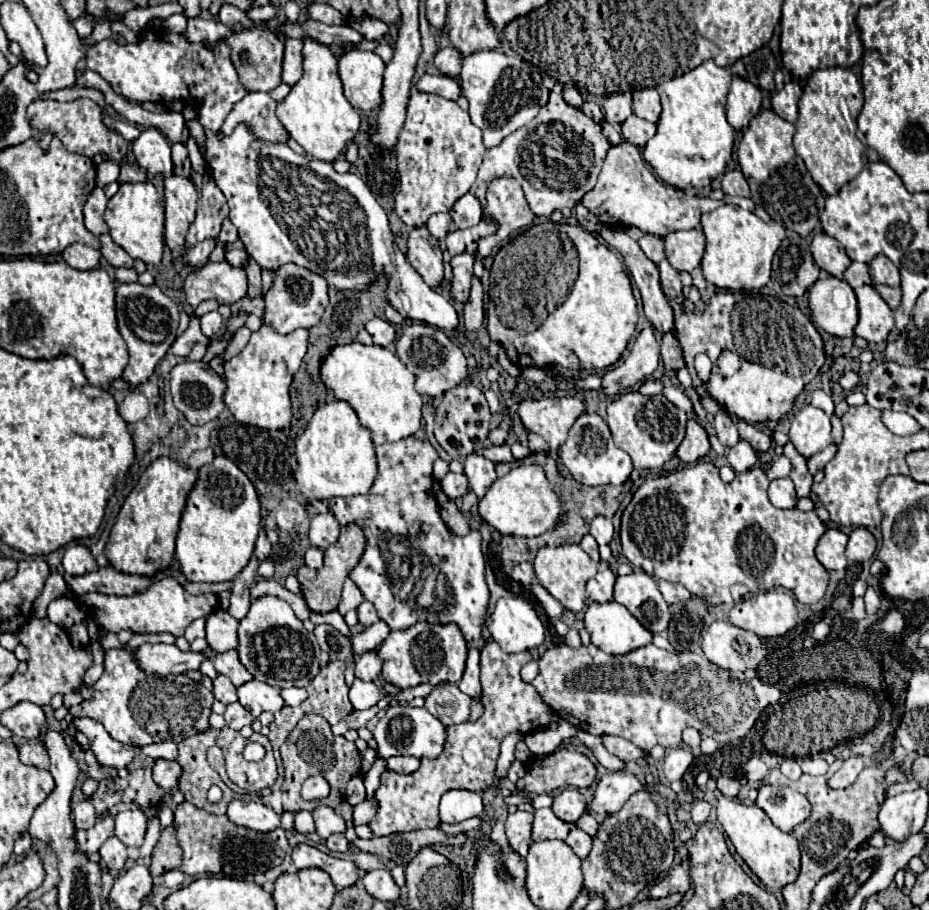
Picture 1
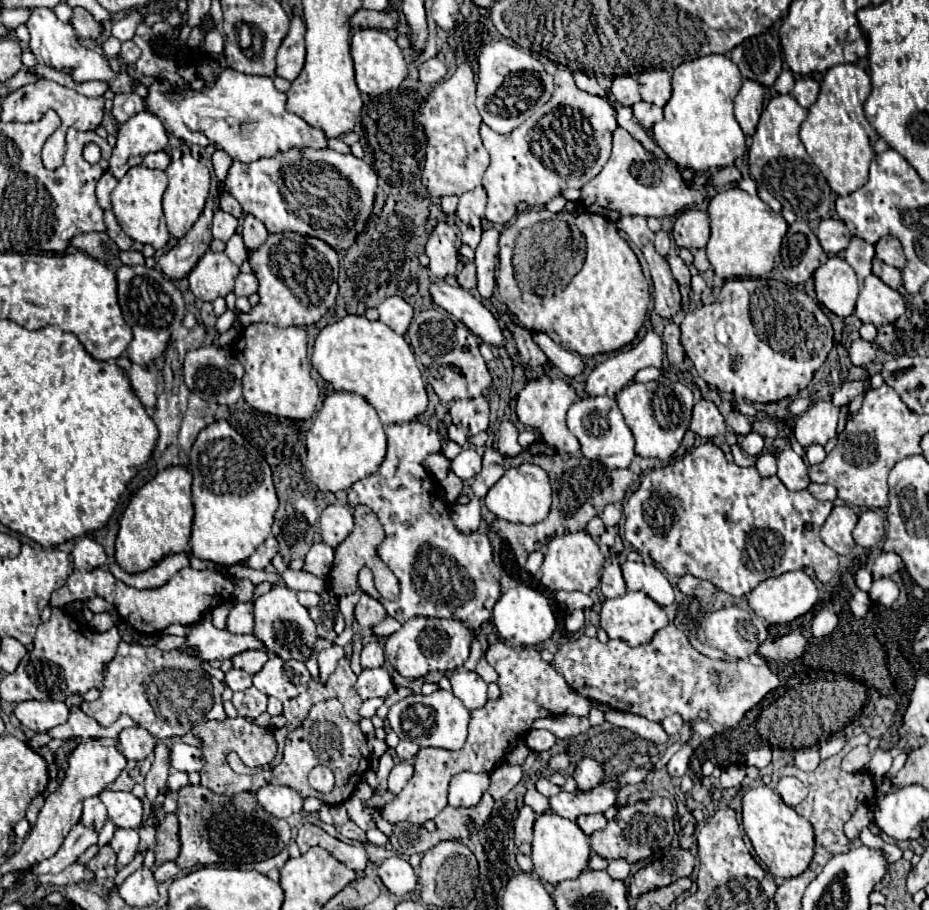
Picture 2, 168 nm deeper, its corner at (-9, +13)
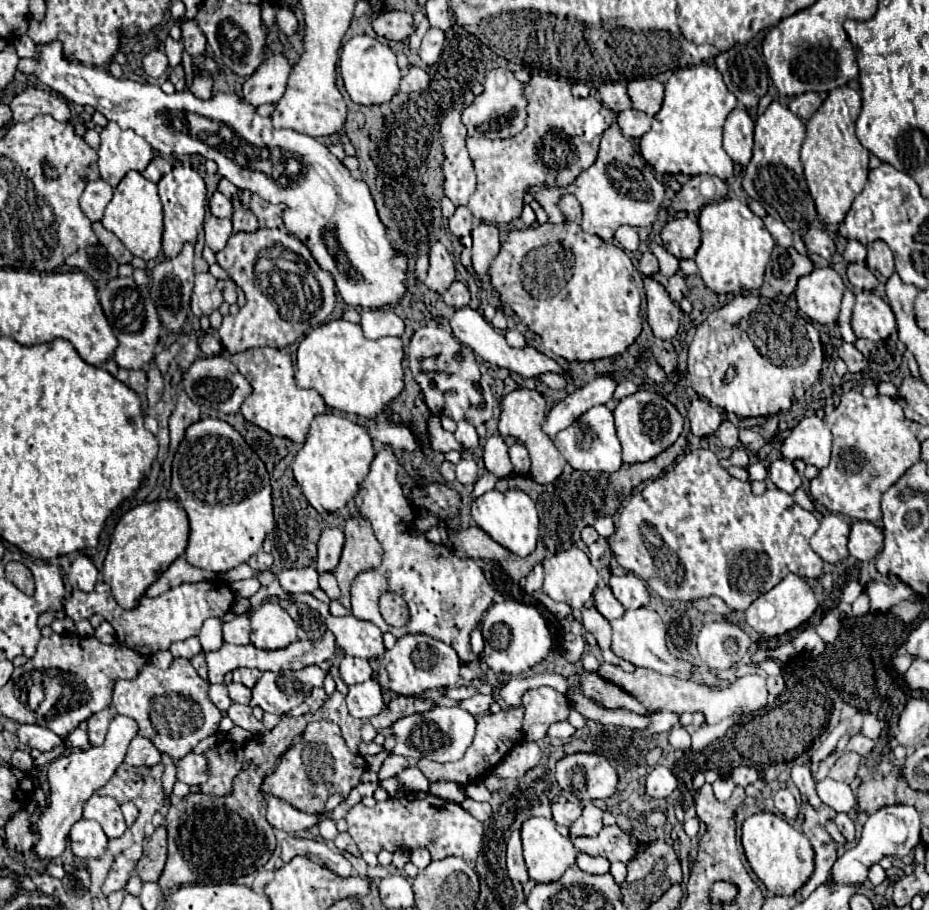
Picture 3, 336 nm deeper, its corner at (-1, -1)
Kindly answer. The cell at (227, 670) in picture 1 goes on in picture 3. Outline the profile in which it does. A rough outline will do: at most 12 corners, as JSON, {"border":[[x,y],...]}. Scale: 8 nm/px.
{"border":[[236,668],[234,682],[252,688],[262,676],[260,670]]}

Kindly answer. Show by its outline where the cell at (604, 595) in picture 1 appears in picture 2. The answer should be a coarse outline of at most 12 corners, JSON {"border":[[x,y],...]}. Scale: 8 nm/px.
{"border":[[618,562],[604,566],[600,590],[604,598],[626,594]]}

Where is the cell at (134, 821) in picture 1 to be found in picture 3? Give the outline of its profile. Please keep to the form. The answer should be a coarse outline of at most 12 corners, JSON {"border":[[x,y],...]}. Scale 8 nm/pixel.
{"border":[[90,796],[84,818],[96,820],[108,838],[128,828],[120,804]]}

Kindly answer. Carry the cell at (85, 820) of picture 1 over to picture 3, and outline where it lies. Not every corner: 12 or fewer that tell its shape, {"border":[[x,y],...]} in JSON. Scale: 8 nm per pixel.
{"border":[[82,818],[70,830],[80,860],[98,858],[108,838],[98,822]]}

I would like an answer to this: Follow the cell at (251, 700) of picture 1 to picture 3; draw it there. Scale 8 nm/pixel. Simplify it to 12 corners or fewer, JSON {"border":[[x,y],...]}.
{"border":[[318,666],[298,672],[264,672],[250,706],[282,716],[304,702]]}

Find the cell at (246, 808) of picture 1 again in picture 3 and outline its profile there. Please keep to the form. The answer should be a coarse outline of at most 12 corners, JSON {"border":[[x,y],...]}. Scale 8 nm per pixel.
{"border":[[266,796],[266,820],[286,832],[318,824],[318,816],[306,814]]}

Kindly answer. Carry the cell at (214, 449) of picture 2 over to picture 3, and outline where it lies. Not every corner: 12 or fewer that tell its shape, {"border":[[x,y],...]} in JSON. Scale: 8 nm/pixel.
{"border":[[224,420],[172,464],[184,556],[224,574],[274,528],[270,476]]}

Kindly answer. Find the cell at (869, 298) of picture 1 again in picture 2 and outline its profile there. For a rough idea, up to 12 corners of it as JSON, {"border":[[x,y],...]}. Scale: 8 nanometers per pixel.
{"border":[[870,274],[854,314],[874,326],[896,322],[904,298]]}

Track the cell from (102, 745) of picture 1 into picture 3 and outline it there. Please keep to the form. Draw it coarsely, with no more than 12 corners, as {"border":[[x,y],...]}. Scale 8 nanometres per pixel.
{"border":[[134,736],[124,762],[156,766],[162,754],[150,740]]}

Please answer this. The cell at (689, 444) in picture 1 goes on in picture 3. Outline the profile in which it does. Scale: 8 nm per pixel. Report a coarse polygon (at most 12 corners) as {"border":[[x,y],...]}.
{"border":[[692,400],[688,420],[698,438],[714,434],[720,412],[708,400]]}

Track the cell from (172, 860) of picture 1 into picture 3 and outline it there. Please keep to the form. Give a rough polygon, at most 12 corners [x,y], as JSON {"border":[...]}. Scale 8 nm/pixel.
{"border":[[166,828],[144,840],[136,874],[156,882],[166,864]]}

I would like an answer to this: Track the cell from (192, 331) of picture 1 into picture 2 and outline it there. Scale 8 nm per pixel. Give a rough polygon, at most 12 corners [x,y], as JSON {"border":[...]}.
{"border":[[296,232],[268,234],[248,262],[260,302],[216,330],[318,322],[336,302],[338,252]]}

